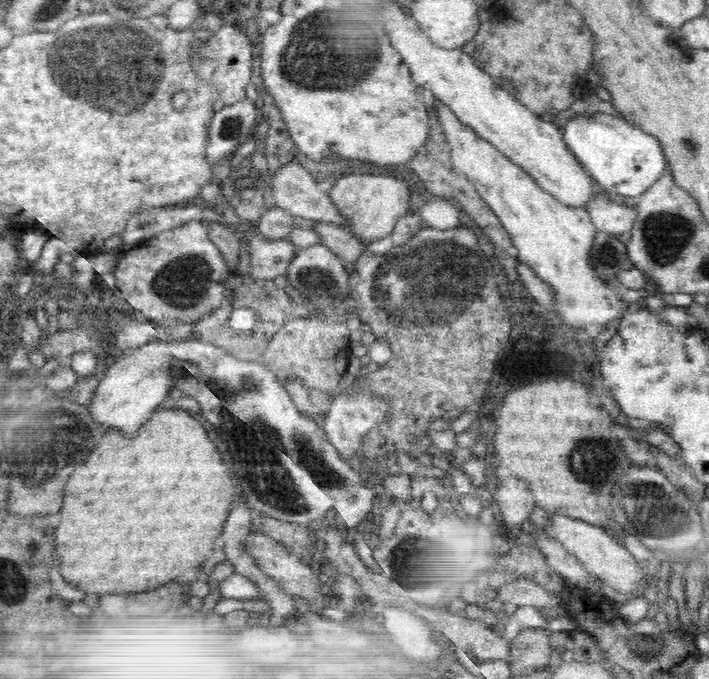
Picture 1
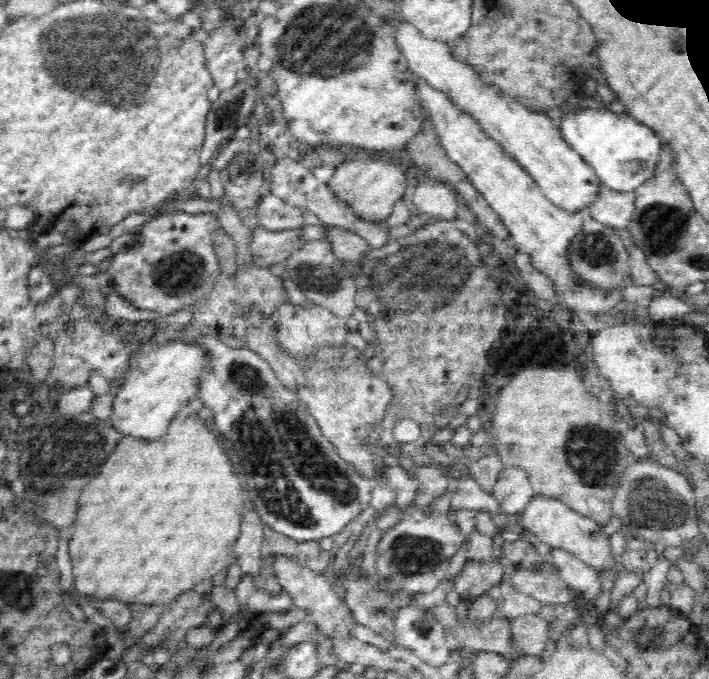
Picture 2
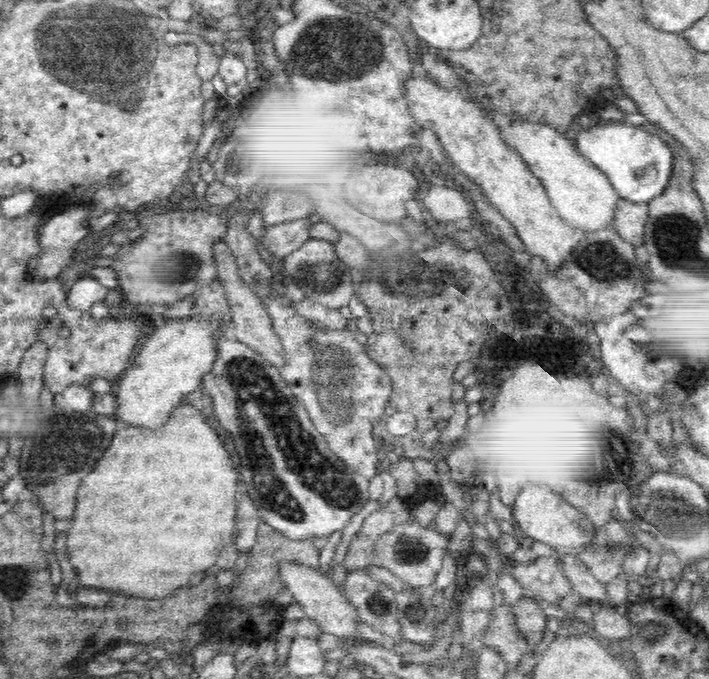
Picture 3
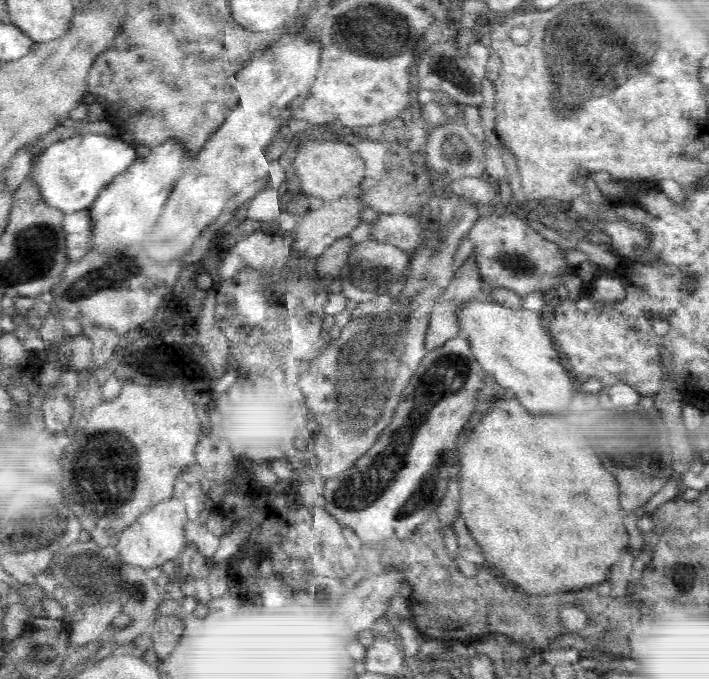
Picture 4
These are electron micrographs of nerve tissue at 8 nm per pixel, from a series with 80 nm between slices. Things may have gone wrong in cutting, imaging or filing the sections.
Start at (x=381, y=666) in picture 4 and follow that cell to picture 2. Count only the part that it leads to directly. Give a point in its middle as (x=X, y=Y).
(x=299, y=662)

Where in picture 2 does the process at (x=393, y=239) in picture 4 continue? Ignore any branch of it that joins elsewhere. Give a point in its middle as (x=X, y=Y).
(x=270, y=248)

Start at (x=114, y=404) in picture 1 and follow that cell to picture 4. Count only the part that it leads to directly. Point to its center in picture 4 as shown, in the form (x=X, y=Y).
(x=511, y=344)

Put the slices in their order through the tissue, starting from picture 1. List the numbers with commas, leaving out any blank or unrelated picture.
1, 2, 3, 4

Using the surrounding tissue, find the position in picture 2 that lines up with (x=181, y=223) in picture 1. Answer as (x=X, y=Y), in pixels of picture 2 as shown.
(x=172, y=212)

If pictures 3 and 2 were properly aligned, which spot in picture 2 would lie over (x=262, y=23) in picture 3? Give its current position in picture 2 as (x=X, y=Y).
(x=255, y=16)

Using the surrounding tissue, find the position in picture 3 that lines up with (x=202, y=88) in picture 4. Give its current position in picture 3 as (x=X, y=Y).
(x=515, y=82)

